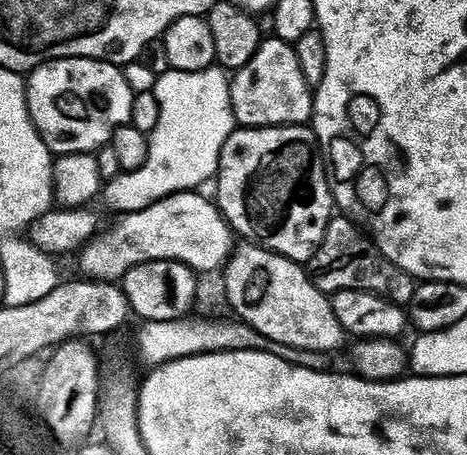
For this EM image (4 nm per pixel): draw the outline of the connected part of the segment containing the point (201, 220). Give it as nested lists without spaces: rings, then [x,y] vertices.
[[[197,190],[177,192],[147,210],[124,213],[118,224],[106,227],[84,246],[84,275],[117,282],[135,266],[152,260],[178,260],[198,274],[220,273],[235,251],[235,233],[216,203],[201,194]]]

